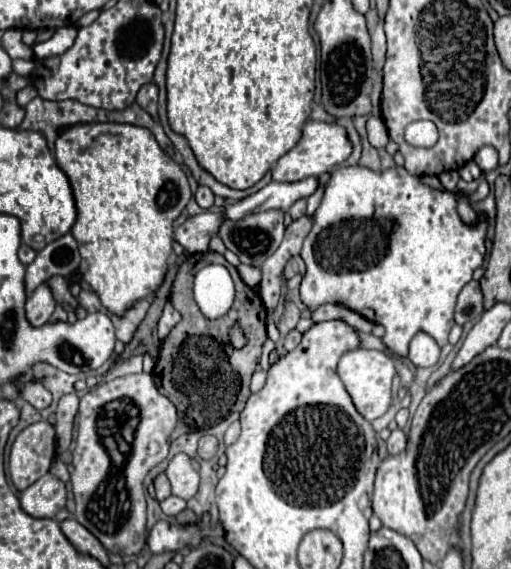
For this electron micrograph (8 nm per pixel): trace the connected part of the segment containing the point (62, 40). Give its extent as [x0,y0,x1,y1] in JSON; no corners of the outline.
[33,26,77,60]

